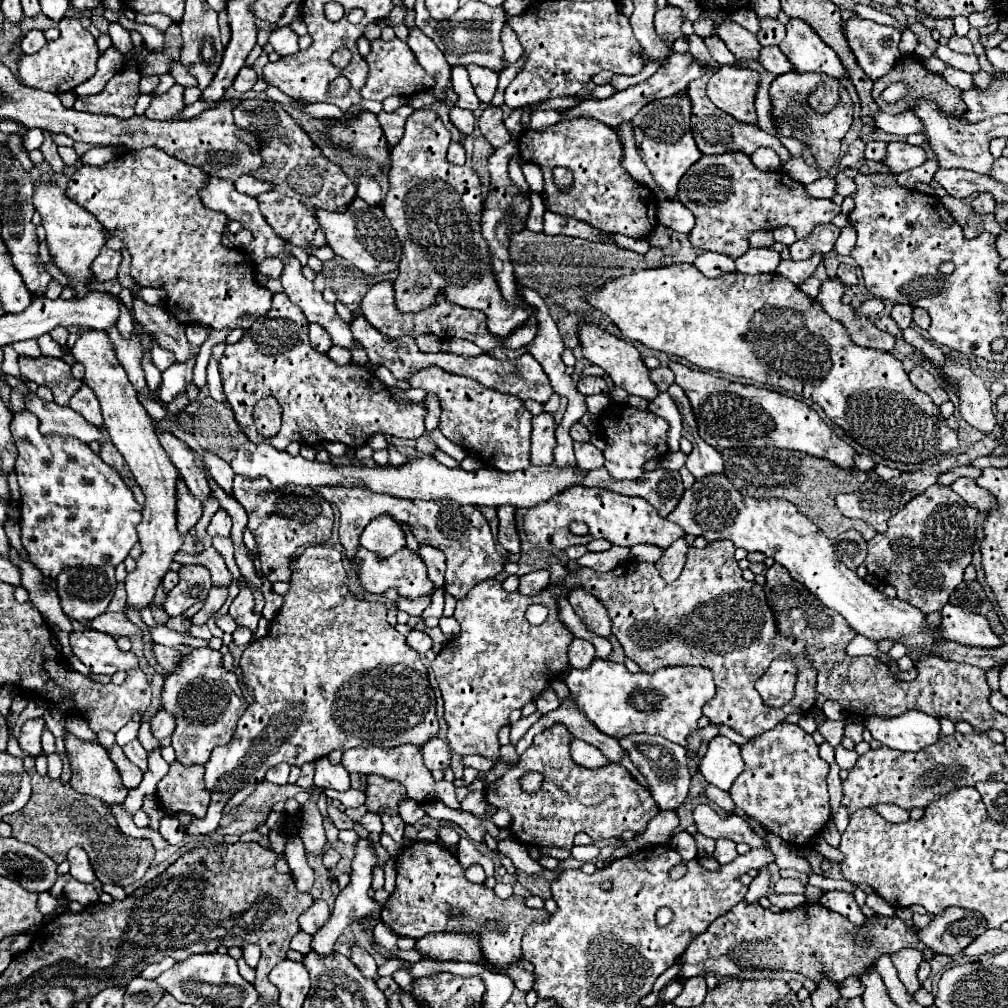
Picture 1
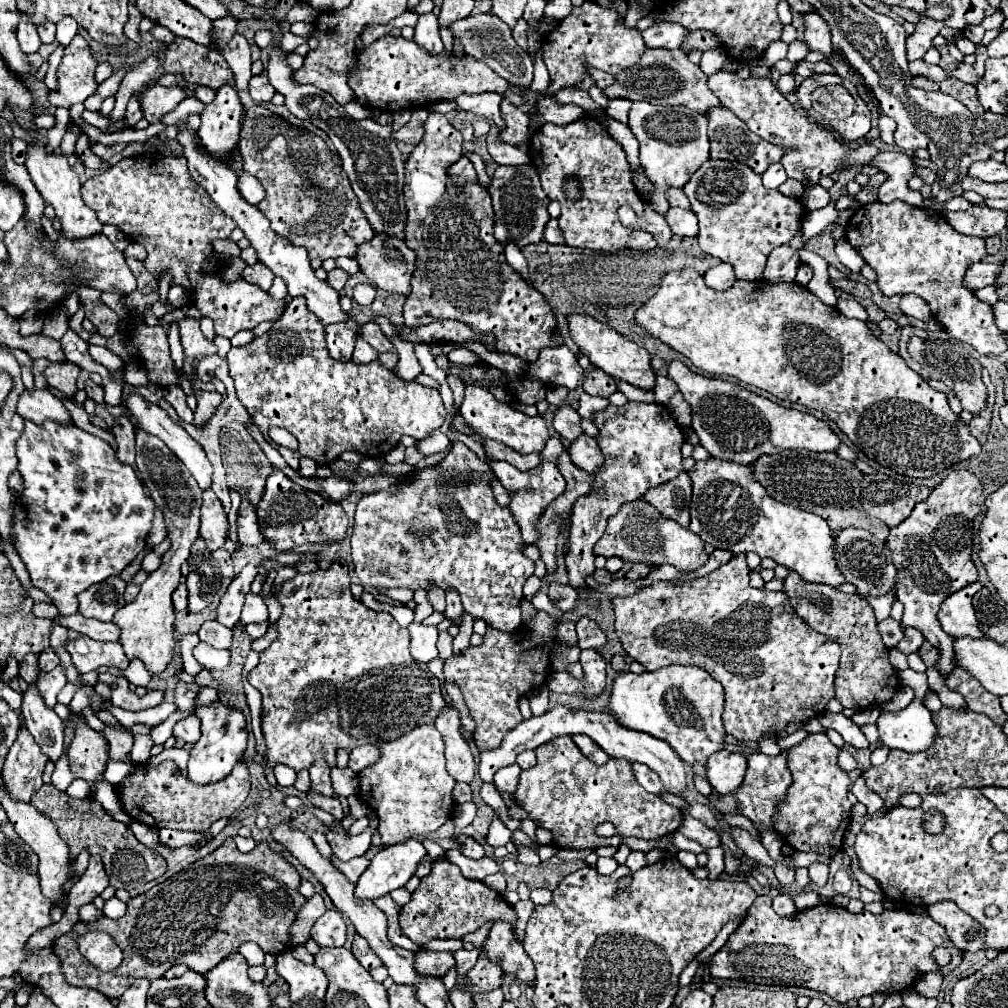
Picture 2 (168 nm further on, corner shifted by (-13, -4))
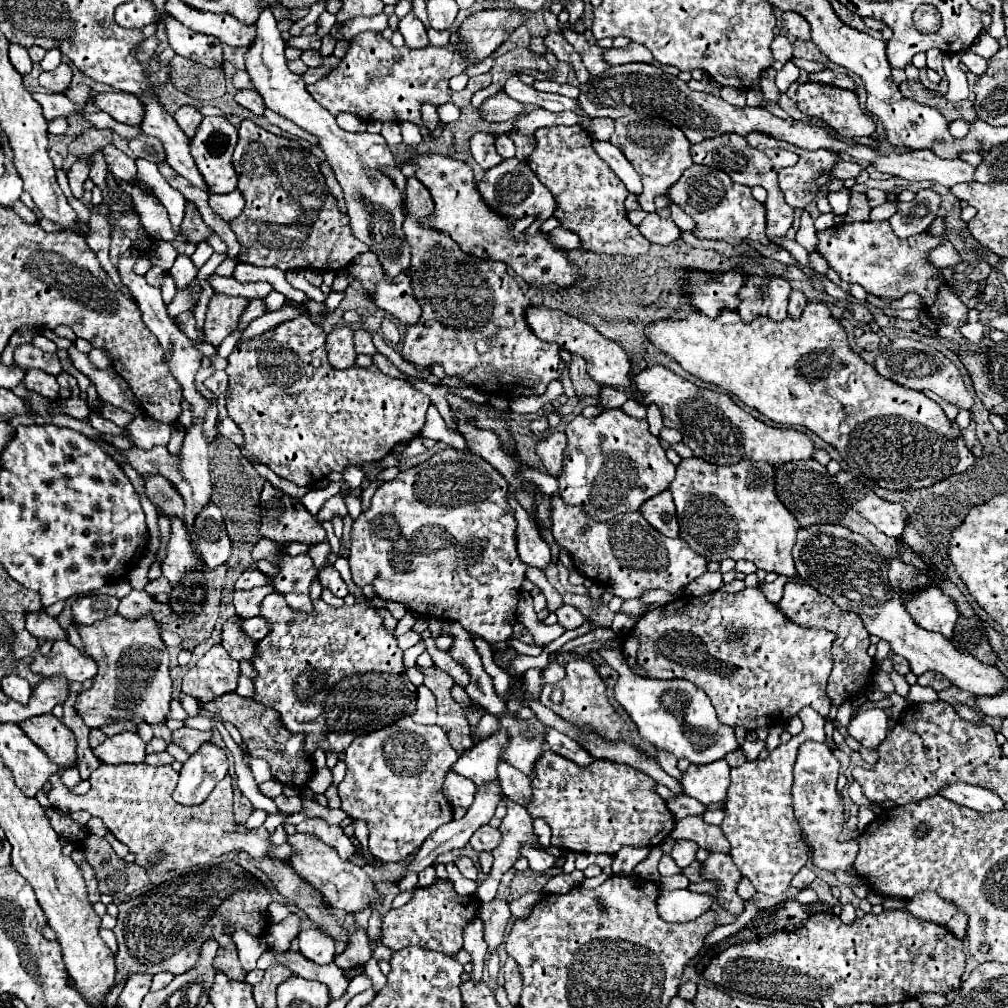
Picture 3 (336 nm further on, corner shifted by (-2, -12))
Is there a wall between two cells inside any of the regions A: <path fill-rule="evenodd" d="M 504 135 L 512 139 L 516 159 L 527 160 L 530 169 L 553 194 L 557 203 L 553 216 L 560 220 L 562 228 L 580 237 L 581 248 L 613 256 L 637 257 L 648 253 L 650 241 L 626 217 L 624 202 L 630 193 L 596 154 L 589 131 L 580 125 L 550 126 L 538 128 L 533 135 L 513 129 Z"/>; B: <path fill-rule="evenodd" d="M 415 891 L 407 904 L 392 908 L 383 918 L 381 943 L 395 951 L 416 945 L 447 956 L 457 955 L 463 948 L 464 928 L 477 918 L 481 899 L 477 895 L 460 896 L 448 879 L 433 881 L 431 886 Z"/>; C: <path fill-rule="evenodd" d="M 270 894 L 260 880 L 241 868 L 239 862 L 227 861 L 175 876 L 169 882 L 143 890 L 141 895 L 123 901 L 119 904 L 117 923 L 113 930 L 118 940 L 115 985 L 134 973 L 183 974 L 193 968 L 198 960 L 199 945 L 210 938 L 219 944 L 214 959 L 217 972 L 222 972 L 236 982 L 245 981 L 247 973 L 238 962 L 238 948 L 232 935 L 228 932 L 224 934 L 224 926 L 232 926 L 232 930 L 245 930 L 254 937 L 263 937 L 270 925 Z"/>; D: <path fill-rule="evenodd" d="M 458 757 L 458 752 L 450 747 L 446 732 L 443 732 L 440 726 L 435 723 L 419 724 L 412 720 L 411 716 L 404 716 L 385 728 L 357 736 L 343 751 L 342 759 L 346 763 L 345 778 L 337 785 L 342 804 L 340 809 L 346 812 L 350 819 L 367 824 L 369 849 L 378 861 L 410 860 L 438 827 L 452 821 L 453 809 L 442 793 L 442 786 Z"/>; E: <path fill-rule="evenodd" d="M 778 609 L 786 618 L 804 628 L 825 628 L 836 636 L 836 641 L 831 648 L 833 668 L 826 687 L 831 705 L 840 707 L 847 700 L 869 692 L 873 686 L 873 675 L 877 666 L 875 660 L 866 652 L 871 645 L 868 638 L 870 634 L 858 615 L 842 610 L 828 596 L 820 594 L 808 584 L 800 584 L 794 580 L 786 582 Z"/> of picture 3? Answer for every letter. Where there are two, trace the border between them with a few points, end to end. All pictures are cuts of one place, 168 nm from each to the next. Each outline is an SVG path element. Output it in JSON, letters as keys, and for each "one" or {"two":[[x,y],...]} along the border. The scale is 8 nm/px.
{"A":{"two":[[532,135],[535,137],[535,145],[527,159]]},"B":"one","C":"one","D":"one","E":"one"}

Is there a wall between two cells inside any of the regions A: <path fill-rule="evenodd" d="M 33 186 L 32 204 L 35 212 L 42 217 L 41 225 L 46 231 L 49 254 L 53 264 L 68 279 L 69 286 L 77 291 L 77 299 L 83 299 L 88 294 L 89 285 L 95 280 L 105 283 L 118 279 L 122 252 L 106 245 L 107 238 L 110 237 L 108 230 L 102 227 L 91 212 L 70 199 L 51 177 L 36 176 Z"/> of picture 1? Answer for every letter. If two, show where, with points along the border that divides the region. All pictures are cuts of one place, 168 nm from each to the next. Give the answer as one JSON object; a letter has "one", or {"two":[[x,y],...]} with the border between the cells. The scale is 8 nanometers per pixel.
{"A":{"two":[[105,245],[91,261],[90,271],[95,279]]}}

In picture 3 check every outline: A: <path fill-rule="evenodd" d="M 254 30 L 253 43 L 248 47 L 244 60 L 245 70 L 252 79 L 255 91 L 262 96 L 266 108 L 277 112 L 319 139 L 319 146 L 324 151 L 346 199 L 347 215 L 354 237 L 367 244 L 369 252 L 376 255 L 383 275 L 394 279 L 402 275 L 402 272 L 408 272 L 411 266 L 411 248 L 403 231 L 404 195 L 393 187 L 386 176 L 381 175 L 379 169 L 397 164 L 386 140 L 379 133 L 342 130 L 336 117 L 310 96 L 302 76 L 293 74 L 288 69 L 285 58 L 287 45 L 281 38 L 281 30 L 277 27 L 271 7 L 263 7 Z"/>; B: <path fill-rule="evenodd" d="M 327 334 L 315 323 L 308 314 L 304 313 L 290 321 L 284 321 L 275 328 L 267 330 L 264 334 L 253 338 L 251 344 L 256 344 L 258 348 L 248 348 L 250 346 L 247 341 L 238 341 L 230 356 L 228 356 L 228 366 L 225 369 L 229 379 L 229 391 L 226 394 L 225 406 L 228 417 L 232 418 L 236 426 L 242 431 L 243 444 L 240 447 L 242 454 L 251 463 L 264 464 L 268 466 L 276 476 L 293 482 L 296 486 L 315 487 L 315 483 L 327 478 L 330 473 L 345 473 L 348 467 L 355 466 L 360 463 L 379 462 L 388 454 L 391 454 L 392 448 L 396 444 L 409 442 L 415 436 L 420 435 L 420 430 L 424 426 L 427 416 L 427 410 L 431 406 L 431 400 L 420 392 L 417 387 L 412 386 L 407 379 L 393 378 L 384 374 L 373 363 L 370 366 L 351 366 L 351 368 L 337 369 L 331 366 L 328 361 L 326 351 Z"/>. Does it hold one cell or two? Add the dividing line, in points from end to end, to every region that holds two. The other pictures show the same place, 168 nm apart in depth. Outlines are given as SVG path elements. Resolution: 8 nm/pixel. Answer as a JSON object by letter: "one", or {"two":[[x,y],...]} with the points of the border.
{"A":"one","B":"one"}

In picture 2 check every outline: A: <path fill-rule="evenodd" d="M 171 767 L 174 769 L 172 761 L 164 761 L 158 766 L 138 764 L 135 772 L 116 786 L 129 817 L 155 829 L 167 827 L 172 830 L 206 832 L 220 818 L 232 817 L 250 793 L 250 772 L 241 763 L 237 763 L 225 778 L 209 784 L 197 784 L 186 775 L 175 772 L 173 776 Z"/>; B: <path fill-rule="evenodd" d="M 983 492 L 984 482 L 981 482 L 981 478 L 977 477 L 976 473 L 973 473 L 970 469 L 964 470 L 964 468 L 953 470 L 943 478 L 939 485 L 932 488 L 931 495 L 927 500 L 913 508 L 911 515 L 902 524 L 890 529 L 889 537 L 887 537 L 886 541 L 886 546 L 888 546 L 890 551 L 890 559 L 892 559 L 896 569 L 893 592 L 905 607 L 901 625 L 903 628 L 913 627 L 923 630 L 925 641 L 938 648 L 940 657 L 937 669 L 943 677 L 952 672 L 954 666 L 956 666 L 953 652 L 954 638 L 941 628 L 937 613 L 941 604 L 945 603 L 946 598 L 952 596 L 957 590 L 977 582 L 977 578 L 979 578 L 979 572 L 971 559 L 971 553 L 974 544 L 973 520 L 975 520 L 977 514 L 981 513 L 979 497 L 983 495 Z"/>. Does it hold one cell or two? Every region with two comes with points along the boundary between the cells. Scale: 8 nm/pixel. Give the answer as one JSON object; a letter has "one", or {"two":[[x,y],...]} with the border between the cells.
{"A":"one","B":"one"}

